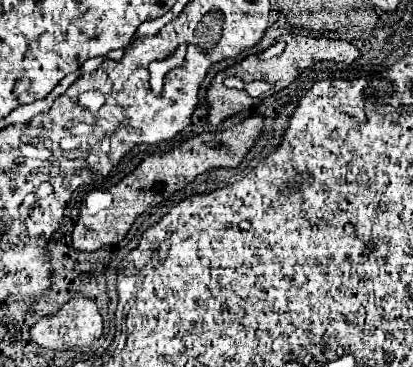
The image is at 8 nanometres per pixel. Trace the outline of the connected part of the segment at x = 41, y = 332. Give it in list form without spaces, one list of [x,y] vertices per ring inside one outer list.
[[[85,297],[71,299],[53,317],[39,319],[39,323],[35,323],[31,327],[31,339],[35,343],[39,343],[41,347],[53,349],[53,351],[67,351],[73,347],[93,345],[93,341],[99,339],[101,333],[103,333],[103,319],[99,315],[99,309],[91,299],[85,299]]]

